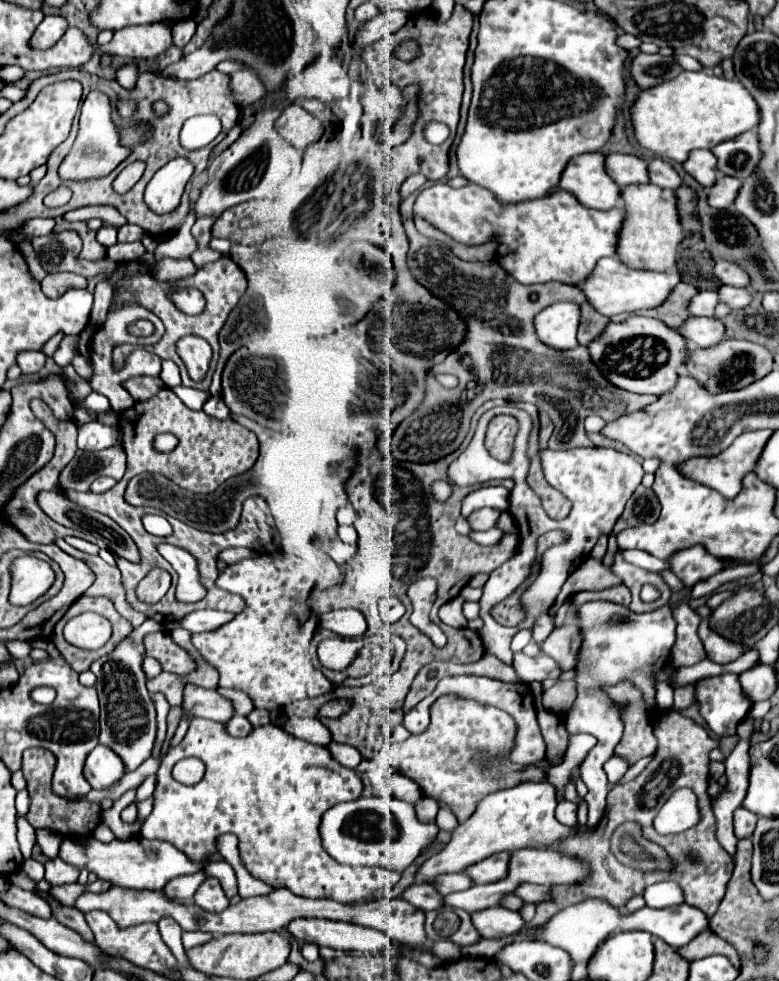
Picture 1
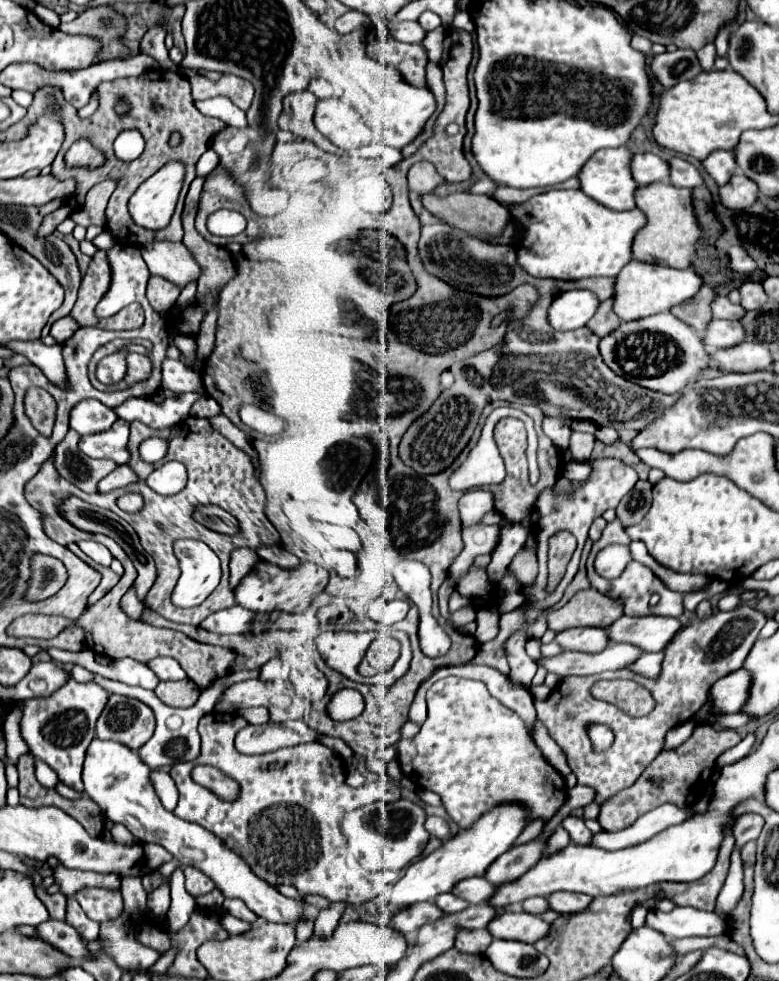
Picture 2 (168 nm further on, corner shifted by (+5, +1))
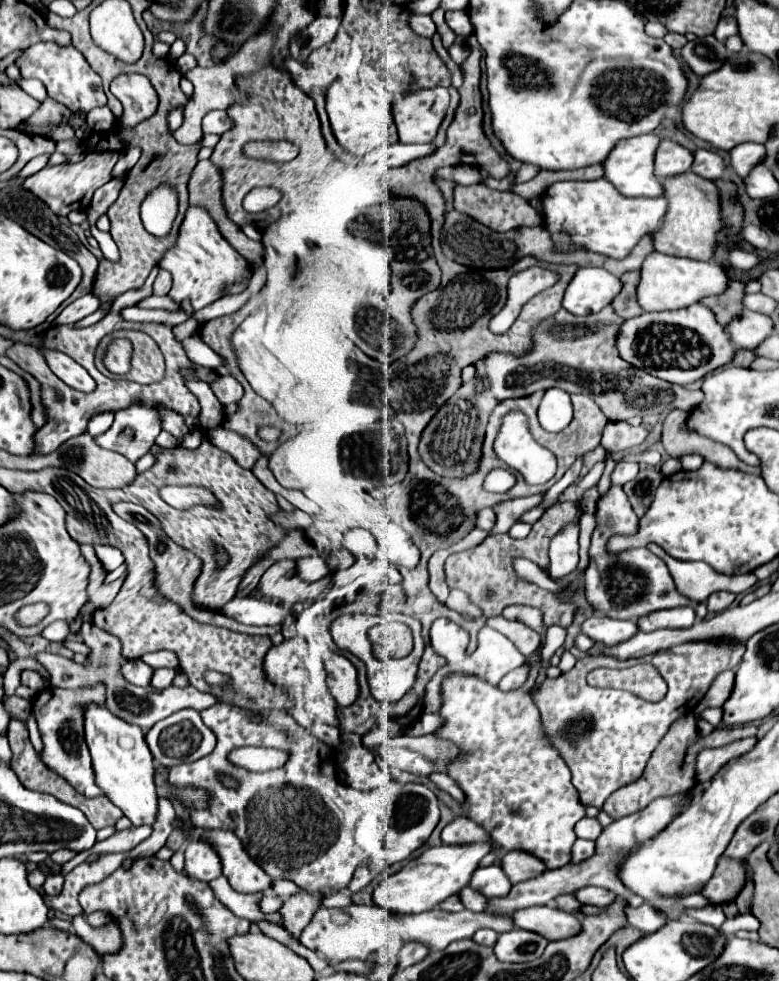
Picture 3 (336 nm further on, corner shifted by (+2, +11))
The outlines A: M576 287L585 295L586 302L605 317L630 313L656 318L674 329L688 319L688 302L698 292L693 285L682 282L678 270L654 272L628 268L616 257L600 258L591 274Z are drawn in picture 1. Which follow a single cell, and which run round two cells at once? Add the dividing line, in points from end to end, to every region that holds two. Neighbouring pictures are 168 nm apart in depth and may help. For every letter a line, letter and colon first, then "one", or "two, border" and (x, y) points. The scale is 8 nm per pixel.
A: two, border (681, 282), (672, 289), (659, 305), (645, 310), (635, 310), (632, 313)

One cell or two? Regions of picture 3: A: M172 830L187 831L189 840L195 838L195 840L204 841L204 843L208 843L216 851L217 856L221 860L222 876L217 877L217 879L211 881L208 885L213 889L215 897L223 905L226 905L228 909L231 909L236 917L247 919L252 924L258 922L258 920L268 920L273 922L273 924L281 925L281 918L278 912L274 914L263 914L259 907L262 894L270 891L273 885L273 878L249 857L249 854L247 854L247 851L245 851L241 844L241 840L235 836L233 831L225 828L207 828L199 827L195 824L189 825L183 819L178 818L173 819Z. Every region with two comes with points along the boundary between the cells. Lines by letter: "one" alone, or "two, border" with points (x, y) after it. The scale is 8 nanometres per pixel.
A: two, border (222, 876), (238, 892), (259, 892), (261, 894)

